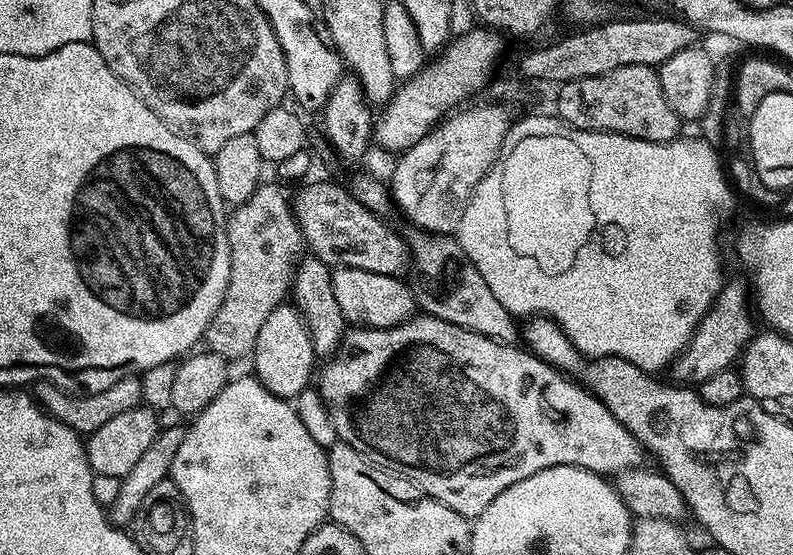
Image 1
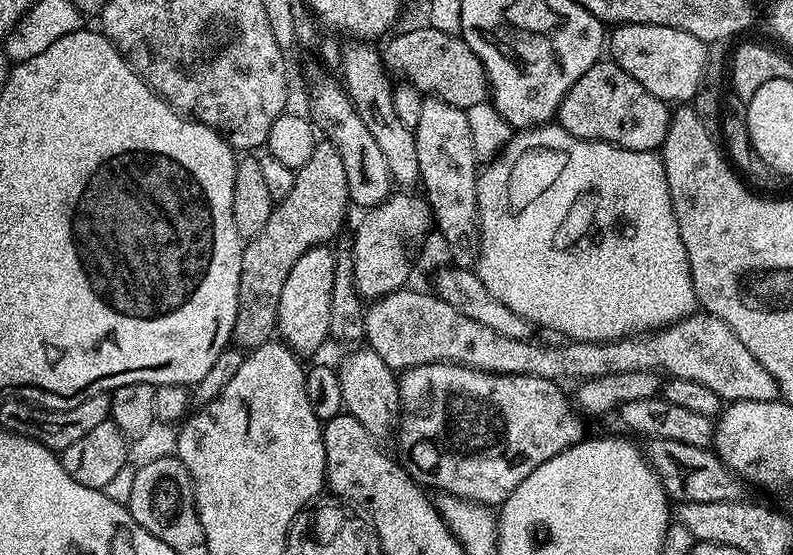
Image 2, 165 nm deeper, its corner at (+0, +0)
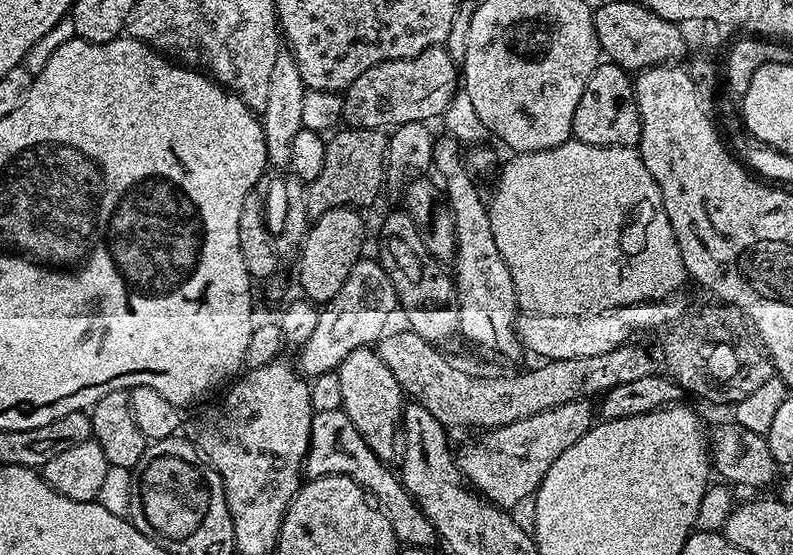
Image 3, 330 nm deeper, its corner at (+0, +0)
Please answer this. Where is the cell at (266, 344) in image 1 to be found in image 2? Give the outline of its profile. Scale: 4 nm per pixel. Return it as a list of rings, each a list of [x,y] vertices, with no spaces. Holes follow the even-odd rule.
[[[321,246],[306,250],[282,286],[282,299],[278,302],[278,336],[297,356],[312,356],[330,340],[330,306],[334,289],[336,252]]]

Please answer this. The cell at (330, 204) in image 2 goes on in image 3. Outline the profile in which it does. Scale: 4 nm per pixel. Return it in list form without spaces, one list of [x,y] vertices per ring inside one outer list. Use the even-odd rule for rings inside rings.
[[[341,127],[333,131],[326,140],[326,158],[322,162],[322,170],[318,170],[318,178],[307,185],[304,193],[304,205],[308,208],[309,217],[315,218],[335,208],[355,208],[365,210],[380,196],[380,187],[386,184],[386,157],[388,155],[388,138],[378,128]]]

